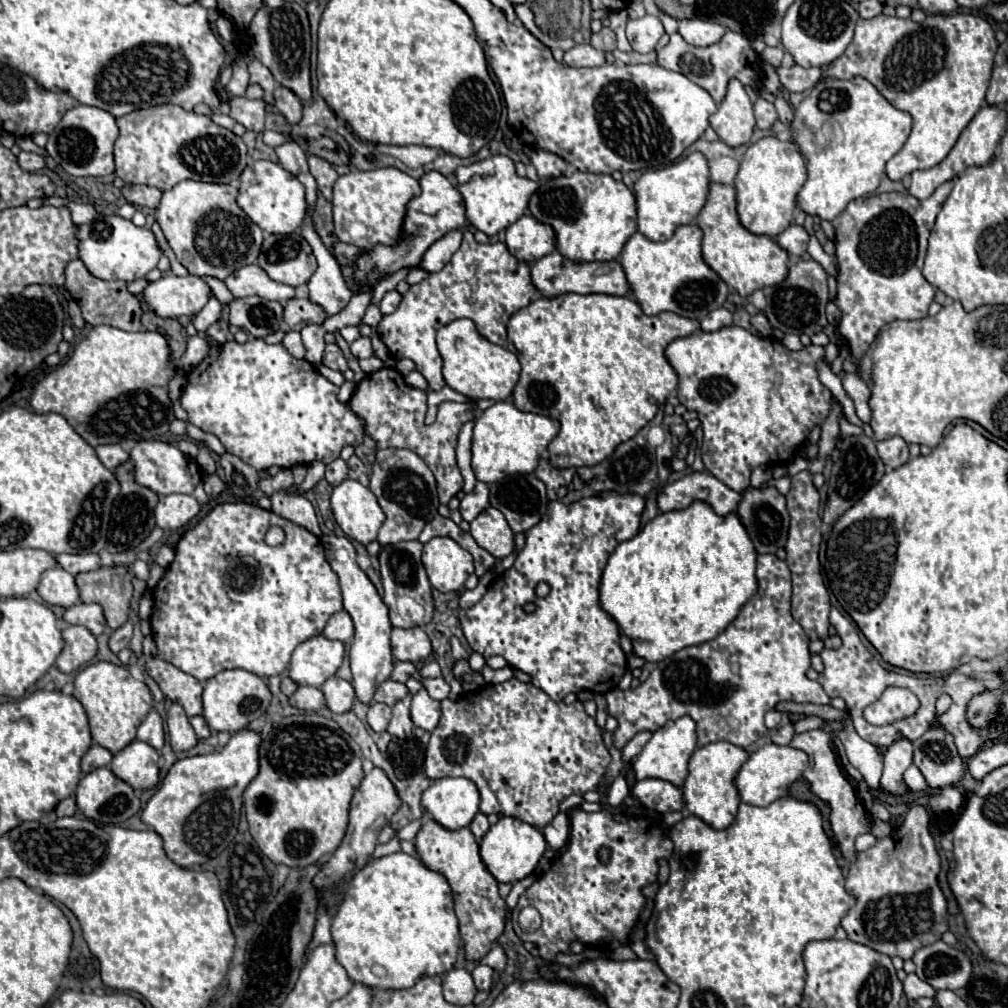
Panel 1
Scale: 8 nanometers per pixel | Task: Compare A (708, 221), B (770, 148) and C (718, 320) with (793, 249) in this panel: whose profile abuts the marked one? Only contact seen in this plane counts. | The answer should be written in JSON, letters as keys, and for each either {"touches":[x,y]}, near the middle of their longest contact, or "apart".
{"A":{"touches":[782,248]},"B":{"touches":[784,229]},"C":"apart"}

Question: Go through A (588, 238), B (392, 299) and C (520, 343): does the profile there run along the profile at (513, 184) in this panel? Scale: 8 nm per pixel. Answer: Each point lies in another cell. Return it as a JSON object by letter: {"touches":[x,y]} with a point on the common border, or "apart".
{"A":{"touches":[531,195]},"B":"apart","C":"apart"}

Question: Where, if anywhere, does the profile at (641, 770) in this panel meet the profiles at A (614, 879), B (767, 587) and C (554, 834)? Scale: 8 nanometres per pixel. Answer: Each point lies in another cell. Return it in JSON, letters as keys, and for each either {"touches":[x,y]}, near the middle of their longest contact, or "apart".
{"A":"apart","B":{"touches":[677,719]},"C":"apart"}

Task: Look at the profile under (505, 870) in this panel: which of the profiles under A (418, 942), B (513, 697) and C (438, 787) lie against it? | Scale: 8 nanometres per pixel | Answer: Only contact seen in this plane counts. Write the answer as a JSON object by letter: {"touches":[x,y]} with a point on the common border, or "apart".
{"A":"apart","B":{"touches":[522,820]},"C":"apart"}

